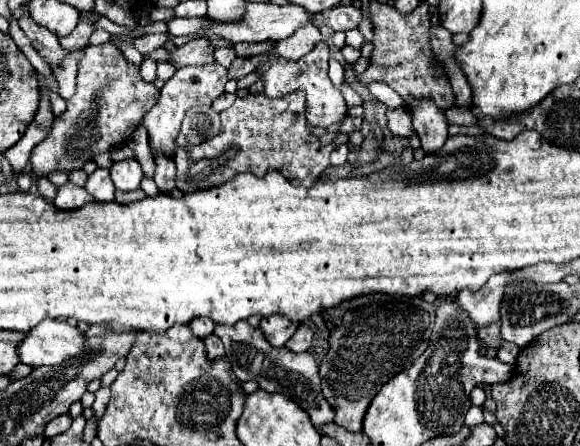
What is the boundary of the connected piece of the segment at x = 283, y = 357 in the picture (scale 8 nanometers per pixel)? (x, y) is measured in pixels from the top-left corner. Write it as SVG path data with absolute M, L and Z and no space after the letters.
M247 321L235 323L231 327L215 325L215 335L223 339L227 359L233 367L233 373L239 381L257 381L263 391L269 393L283 393L285 397L293 399L301 409L305 409L317 429L321 429L327 423L333 423L333 407L327 403L327 399L321 395L321 377L319 367L311 353L293 353L287 347L271 347L271 343L265 339L263 331L259 327L251 327Z

